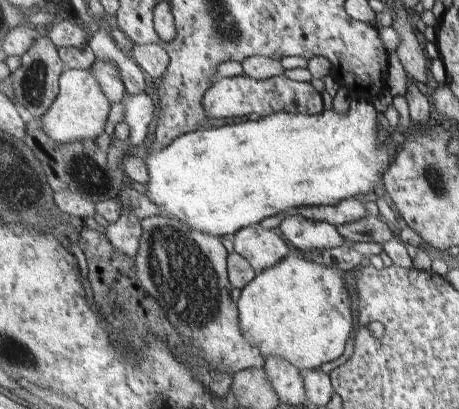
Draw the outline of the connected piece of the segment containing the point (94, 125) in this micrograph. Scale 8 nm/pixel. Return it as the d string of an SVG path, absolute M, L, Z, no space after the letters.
M66 69L59 80L60 92L53 107L42 118L46 130L56 142L73 143L82 139L95 140L106 132L106 123L113 104L106 96L101 82L91 69Z

